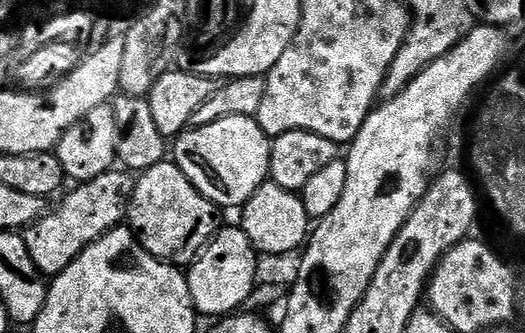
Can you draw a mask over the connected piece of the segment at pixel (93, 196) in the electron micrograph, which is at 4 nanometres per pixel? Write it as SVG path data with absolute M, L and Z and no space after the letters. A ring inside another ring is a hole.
M127 171L98 174L98 178L77 183L73 192L65 191L55 201L53 212L52 209L45 211L43 216L23 229L26 250L30 250L30 258L34 258L34 266L40 275L45 278L61 276L66 266L70 266L70 262L74 262L94 241L105 236L110 229L121 227L128 214L133 187L133 177Z

